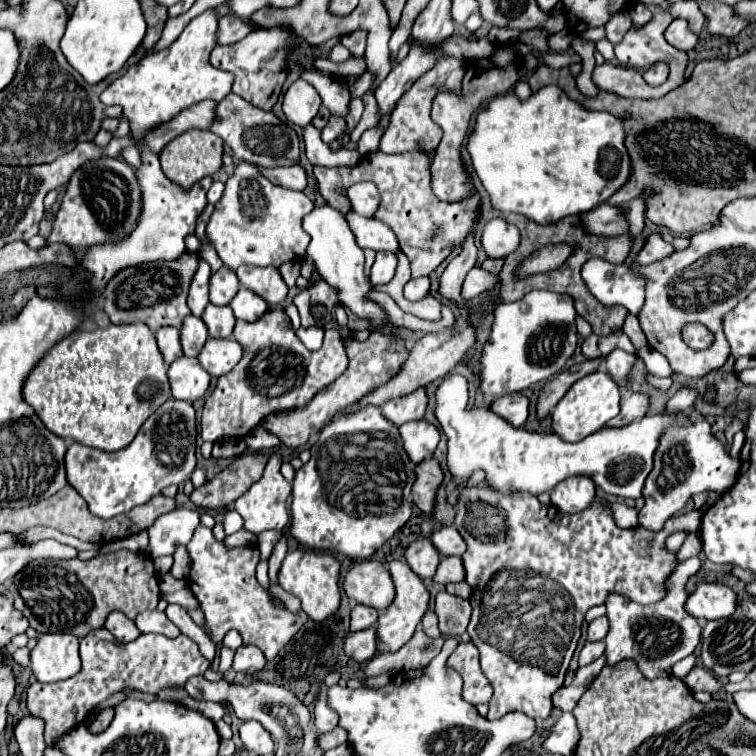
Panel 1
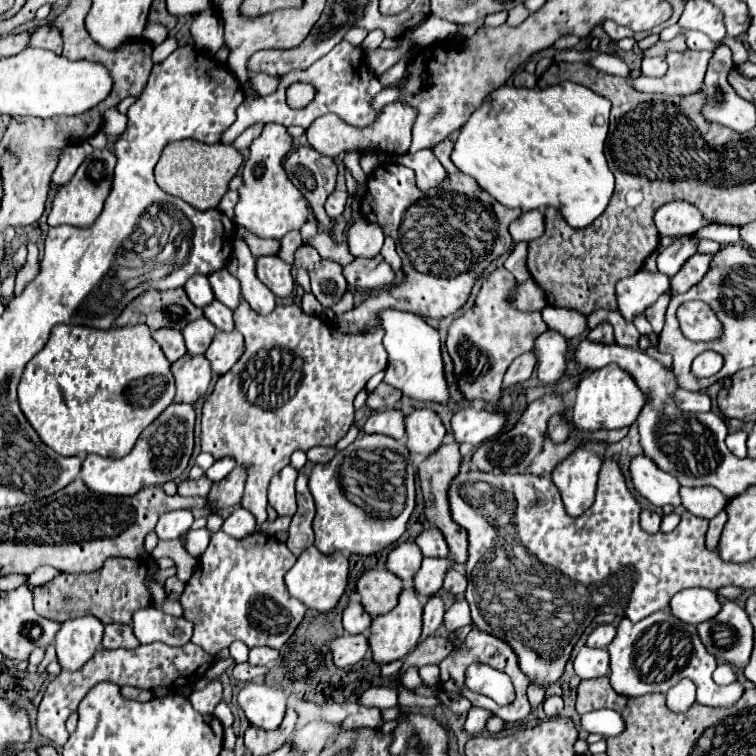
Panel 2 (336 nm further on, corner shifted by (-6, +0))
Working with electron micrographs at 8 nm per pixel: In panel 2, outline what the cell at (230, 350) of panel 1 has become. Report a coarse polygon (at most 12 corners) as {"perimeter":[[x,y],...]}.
{"perimeter":[[218,332],[206,350],[216,374],[226,374],[244,354],[244,338]]}

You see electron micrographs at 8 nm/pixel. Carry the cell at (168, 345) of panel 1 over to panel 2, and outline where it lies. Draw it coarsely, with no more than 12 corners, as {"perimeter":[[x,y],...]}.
{"perimeter":[[156,330],[152,336],[162,346],[168,362],[186,354],[182,332]]}

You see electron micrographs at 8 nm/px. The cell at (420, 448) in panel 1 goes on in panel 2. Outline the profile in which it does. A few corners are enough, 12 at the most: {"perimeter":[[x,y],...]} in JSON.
{"perimeter":[[436,412],[406,416],[410,452],[430,456],[446,428]]}

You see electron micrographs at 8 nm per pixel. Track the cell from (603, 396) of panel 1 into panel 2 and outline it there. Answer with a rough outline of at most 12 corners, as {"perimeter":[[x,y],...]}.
{"perimeter":[[616,364],[576,386],[572,422],[594,432],[638,418],[644,394]]}

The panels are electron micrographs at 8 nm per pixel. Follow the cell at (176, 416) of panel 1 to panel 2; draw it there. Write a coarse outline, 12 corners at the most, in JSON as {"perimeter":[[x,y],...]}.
{"perimeter":[[172,404],[124,458],[86,456],[80,478],[110,496],[176,480],[194,406]]}

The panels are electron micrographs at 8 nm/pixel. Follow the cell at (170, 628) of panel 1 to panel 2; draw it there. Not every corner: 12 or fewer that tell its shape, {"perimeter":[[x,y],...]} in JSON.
{"perimeter":[[154,606],[134,614],[132,630],[140,644],[158,640],[184,646],[192,622]]}

